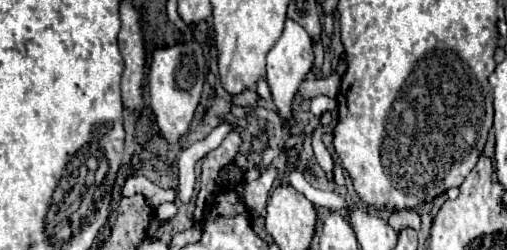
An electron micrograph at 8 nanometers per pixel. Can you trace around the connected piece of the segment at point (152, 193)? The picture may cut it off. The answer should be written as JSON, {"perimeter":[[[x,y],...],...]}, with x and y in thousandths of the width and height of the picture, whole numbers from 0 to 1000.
{"perimeter":[[[282,724],[274,732],[274,764],[278,780],[286,780],[290,812],[310,836],[314,820],[321,820],[325,804],[345,804],[345,780],[349,780],[349,756],[314,756],[310,740],[302,740],[298,724]]]}

